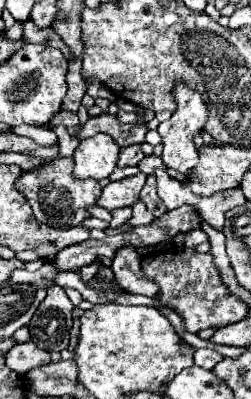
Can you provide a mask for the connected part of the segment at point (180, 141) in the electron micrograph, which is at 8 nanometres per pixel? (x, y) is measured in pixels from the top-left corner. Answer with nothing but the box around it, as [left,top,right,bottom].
[158,81,208,173]

